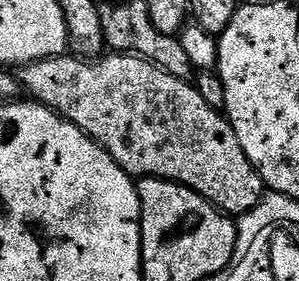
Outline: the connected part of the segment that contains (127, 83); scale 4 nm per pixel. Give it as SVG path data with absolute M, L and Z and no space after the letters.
M115 52L105 53L99 60L43 58L23 67L22 86L41 106L55 110L93 138L133 179L165 178L167 182L180 182L229 216L250 212L266 193L260 173L250 164L246 152L242 152L242 144L238 144L238 136L227 117L206 104L191 81L178 79L145 58Z

